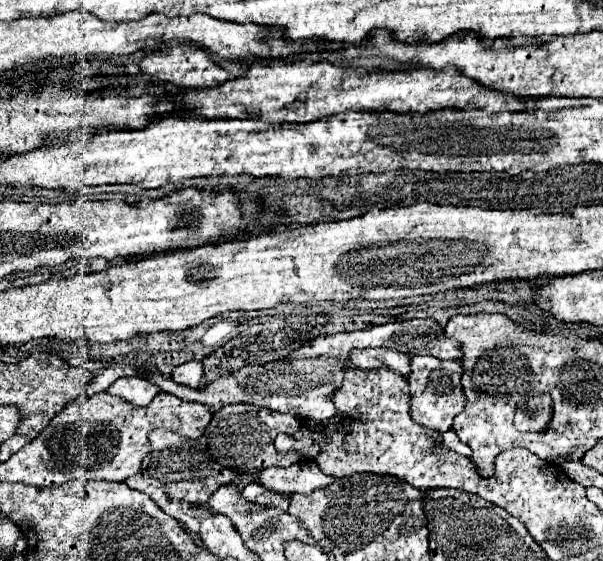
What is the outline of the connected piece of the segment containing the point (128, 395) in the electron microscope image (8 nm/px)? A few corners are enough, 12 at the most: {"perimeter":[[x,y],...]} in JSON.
{"perimeter":[[120,377],[108,393],[146,407],[158,385],[144,377]]}

